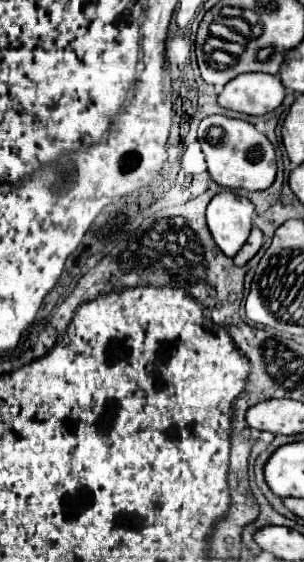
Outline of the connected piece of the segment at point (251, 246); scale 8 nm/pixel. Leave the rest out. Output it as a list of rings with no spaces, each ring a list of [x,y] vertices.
[[[252,227],[252,233],[250,233],[246,245],[244,245],[244,247],[238,251],[238,255],[234,257],[234,265],[238,265],[238,267],[246,265],[246,263],[260,251],[262,243],[264,243],[264,235],[262,235],[262,231],[260,231],[258,227]]]

